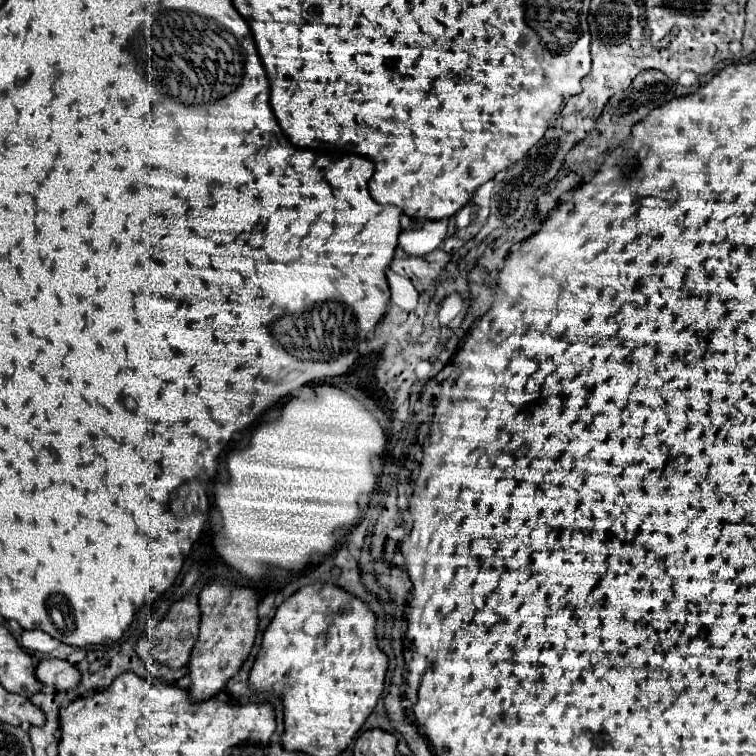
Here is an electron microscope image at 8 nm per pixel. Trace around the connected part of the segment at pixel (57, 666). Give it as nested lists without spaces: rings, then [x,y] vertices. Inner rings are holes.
[[[58,658],[42,660],[36,666],[34,674],[36,674],[38,682],[42,682],[44,686],[54,686],[56,690],[72,690],[80,682],[78,670],[74,670],[74,666],[70,662],[58,660]]]

